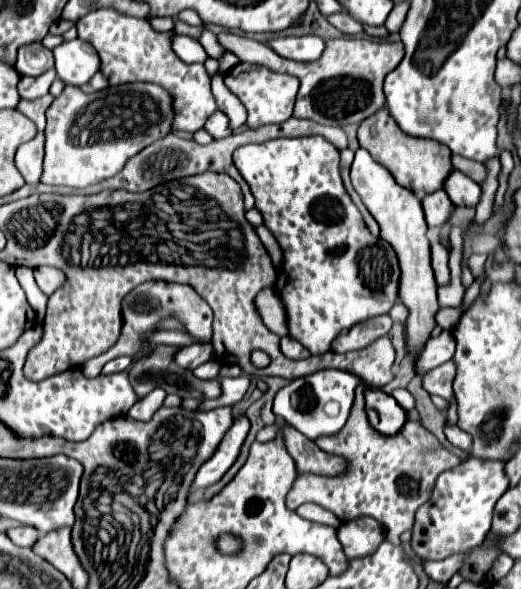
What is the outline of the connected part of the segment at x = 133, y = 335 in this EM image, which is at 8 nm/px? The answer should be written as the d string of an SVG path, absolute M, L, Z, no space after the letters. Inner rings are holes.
M150 280L150 282L144 282L140 286L136 286L124 300L122 300L122 330L120 330L120 338L118 342L106 350L104 354L96 356L96 358L90 358L84 366L82 366L82 372L88 376L88 378L96 378L100 376L102 368L106 362L118 358L118 356L134 356L138 352L138 344L142 340L142 332L152 332L156 322L162 320L164 316L168 314L174 314L178 318L184 320L186 324L186 330L198 338L198 342L202 344L210 344L212 342L212 310L208 306L206 300L202 300L202 296L192 288L192 286L186 286L186 284L174 284L174 282L162 282L162 280Z

